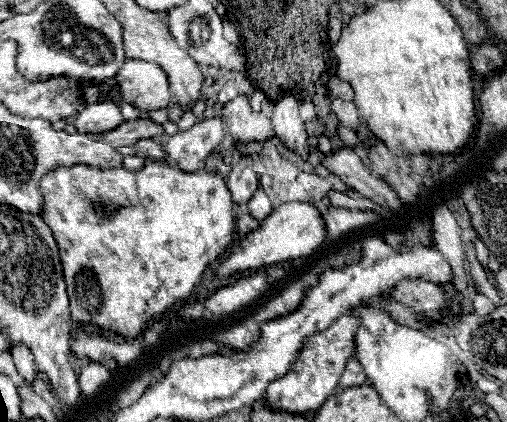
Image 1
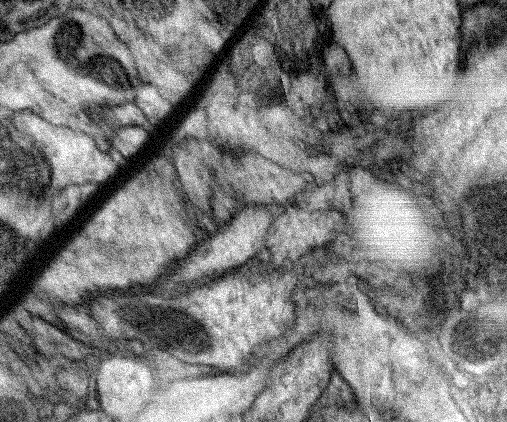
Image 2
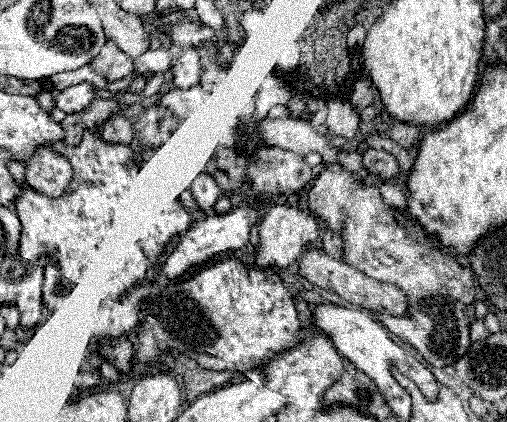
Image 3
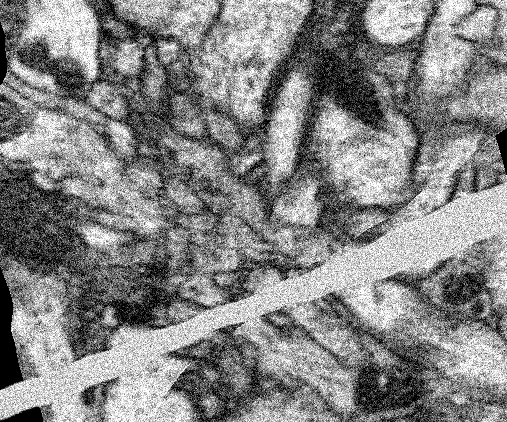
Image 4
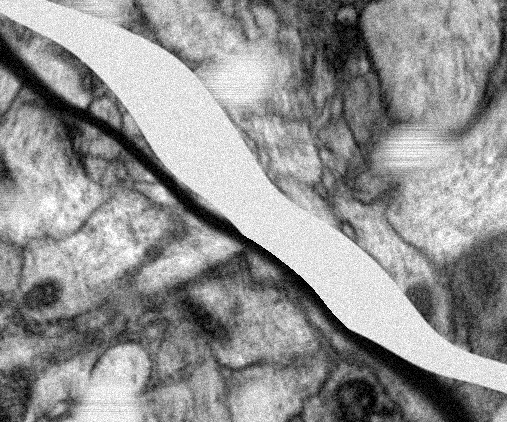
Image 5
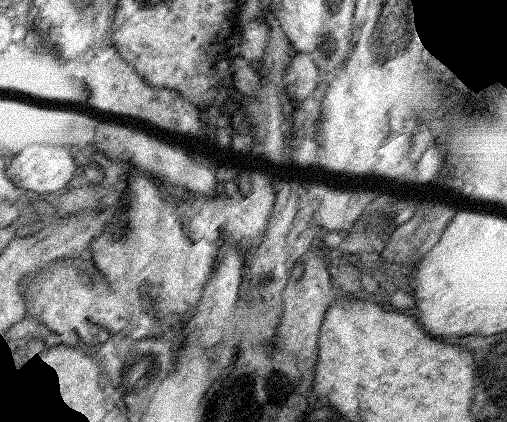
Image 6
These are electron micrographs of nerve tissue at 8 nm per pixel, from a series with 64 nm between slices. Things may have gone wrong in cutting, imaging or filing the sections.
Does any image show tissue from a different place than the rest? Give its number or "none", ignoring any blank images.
none

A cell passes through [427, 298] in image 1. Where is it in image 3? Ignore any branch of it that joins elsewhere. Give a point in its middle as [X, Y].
[323, 272]

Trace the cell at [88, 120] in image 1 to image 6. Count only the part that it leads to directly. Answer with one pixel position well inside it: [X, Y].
[255, 37]

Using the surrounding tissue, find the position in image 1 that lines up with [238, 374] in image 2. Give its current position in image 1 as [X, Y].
[246, 357]

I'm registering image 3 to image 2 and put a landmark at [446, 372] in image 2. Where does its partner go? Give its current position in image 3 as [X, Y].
[465, 400]

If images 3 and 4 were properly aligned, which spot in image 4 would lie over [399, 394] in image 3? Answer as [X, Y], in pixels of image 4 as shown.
[450, 327]

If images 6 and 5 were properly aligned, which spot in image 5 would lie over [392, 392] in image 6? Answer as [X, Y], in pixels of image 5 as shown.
[487, 199]

